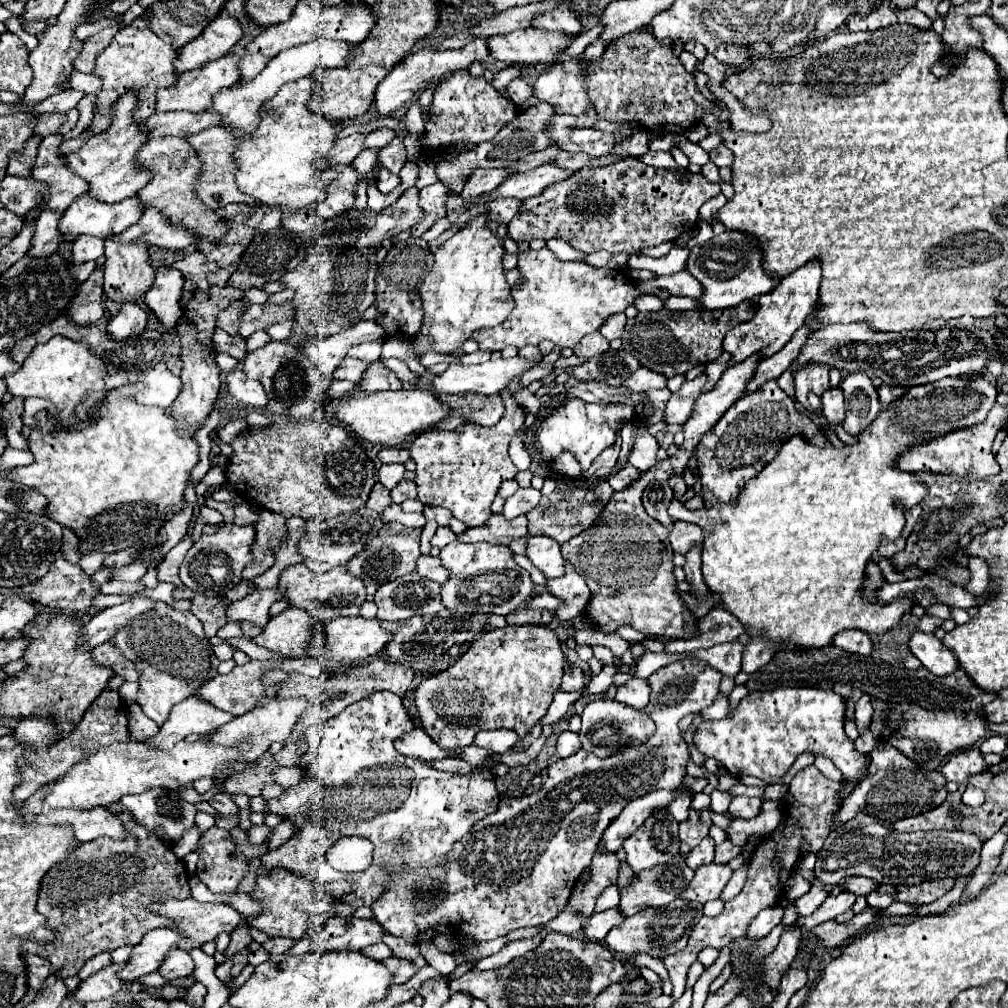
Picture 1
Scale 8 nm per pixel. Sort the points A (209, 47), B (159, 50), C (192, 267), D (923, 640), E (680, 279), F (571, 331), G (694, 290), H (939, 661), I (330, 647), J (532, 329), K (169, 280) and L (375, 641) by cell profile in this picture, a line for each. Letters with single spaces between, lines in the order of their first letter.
A
B
C
D H
E G
F J
I L
K

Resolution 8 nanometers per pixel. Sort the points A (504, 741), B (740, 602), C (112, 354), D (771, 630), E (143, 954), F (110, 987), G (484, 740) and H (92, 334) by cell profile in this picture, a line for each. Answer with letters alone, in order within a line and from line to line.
A G
B D
C H
E
F

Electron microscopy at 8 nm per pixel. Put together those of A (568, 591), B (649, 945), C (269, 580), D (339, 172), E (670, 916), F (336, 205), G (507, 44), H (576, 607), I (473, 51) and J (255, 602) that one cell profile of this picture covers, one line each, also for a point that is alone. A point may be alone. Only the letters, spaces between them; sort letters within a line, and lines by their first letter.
A H
B E
C
D F
G
I
J

